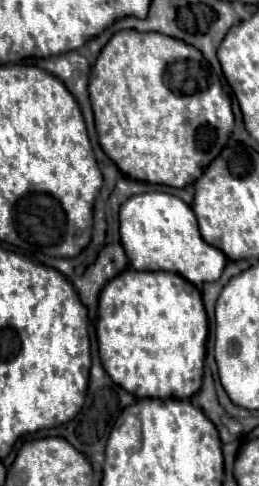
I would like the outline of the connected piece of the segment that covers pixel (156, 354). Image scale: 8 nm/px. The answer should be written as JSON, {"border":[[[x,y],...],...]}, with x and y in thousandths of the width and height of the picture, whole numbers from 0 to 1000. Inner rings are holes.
{"border":[[[494,551],[394,593],[378,617],[378,716],[402,761],[425,778],[533,819],[695,819],[718,823],[764,807],[788,770],[788,708],[803,654],[776,599],[672,560],[548,560]]]}

